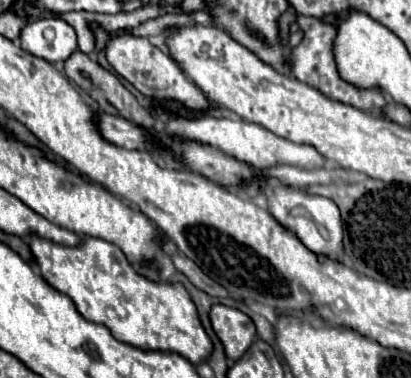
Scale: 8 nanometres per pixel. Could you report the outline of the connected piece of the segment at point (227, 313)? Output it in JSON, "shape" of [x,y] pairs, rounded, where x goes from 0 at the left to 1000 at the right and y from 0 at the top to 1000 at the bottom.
{"shape":[[[523,804],[509,836],[513,836],[523,884],[547,915],[552,942],[567,952],[582,952],[596,937],[596,926],[611,915],[611,905],[620,899],[616,847],[586,820],[547,810],[547,804]]]}

